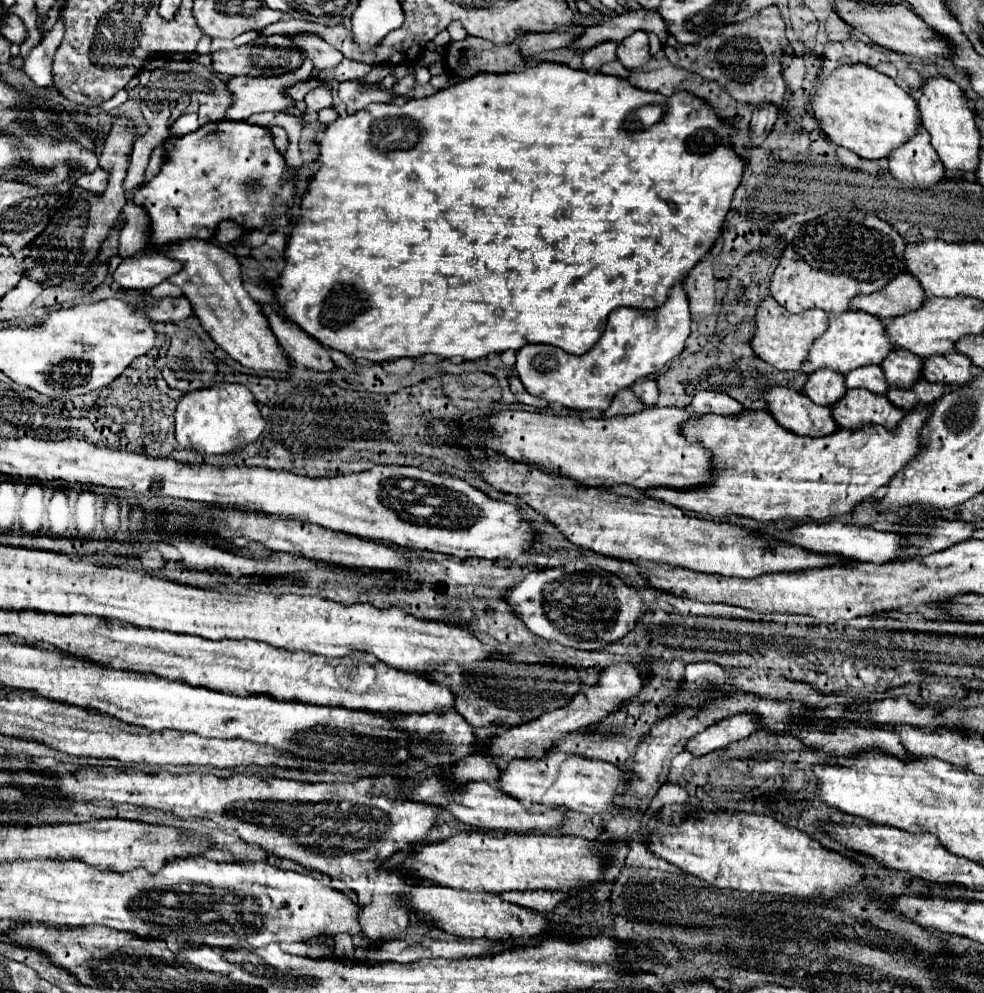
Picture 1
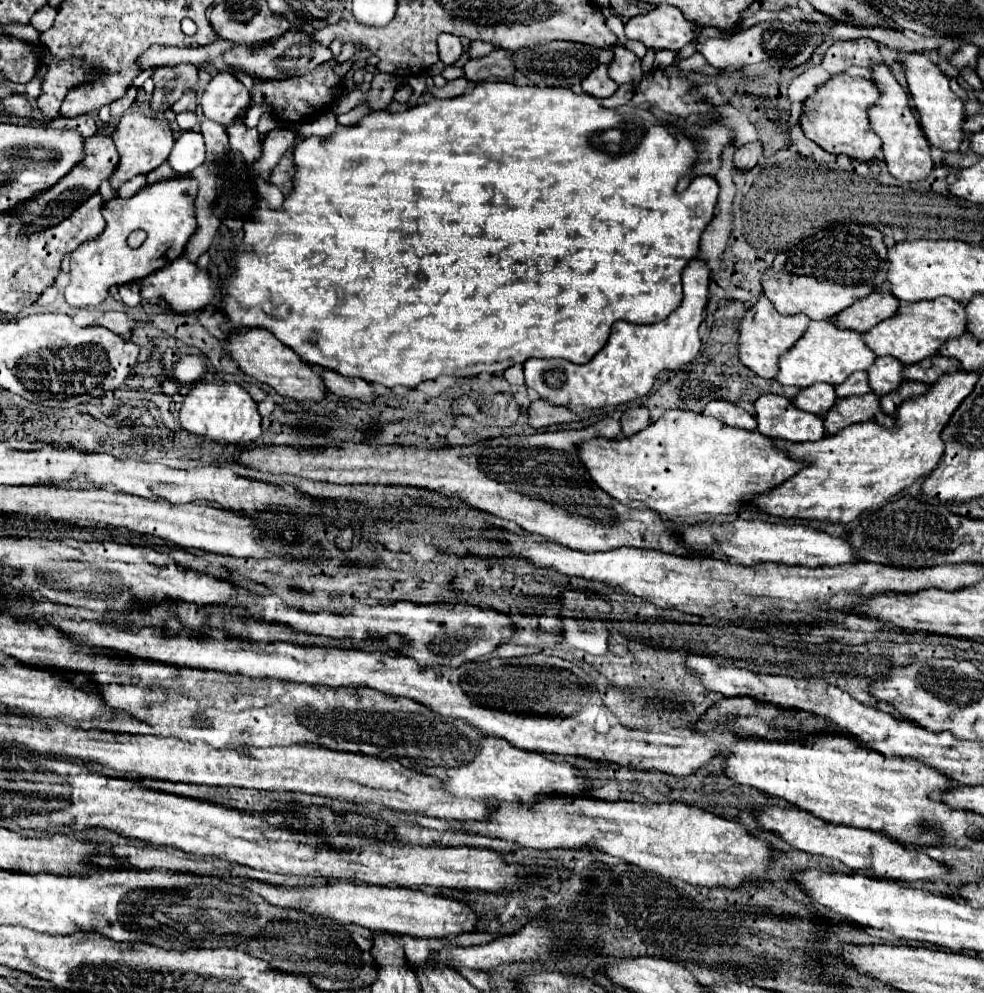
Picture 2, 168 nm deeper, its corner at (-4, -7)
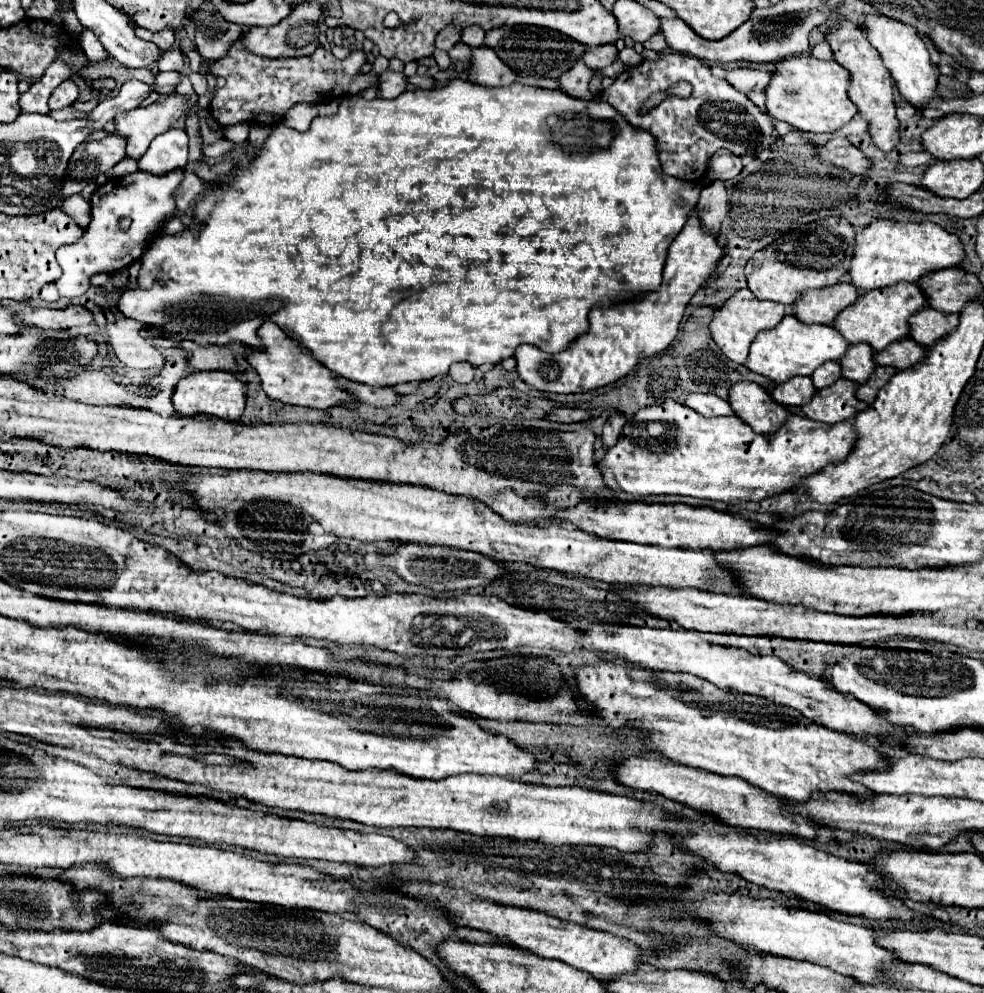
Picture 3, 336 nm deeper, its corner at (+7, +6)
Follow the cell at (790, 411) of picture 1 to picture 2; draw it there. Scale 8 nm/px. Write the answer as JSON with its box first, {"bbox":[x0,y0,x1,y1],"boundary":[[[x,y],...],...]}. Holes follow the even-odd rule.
{"bbox":[754,395,824,443],"boundary":[[[762,395],[758,397],[754,405],[758,431],[768,439],[784,439],[790,443],[804,443],[804,441],[818,441],[824,437],[824,423],[818,415],[810,415],[806,411],[800,411],[782,395]]]}

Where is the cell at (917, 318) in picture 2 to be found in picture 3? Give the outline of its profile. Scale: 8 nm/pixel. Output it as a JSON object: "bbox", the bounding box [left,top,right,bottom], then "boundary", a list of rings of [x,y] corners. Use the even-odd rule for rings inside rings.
{"bbox":[833,282,927,350],"boundary":[[[903,282],[903,284],[895,284],[891,288],[877,288],[877,290],[865,292],[859,298],[859,302],[855,302],[849,308],[845,308],[835,318],[833,326],[851,344],[867,342],[875,350],[885,350],[889,344],[909,338],[909,330],[911,330],[909,328],[909,318],[913,314],[917,314],[921,308],[925,308],[925,306],[927,306],[927,296],[923,294],[921,286],[919,284],[911,284],[911,282]]]}

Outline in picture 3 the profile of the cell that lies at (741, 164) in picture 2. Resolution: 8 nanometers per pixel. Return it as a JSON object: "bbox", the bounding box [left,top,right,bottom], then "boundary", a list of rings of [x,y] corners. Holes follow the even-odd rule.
{"bbox":[707,150,743,180],"boundary":[[[719,150],[709,160],[707,178],[709,180],[729,180],[729,178],[735,178],[743,170],[743,168],[739,168],[739,164],[741,164],[739,156],[731,154],[729,150]]]}

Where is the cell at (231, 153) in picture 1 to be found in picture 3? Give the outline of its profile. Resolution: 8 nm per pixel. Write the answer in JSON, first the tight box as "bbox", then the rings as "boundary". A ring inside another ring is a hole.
{"bbox":[55,168,184,298],"boundary":[[[181,168],[163,176],[149,176],[149,172],[139,170],[99,186],[91,198],[91,222],[83,238],[57,250],[57,262],[63,268],[63,276],[55,282],[59,294],[65,298],[81,296],[89,290],[91,276],[99,272],[117,272],[119,268],[127,268],[137,262],[149,244],[157,238],[165,220],[175,214],[177,206],[173,194],[183,177],[184,171]],[[121,216],[129,216],[133,220],[127,232],[119,228]]]}

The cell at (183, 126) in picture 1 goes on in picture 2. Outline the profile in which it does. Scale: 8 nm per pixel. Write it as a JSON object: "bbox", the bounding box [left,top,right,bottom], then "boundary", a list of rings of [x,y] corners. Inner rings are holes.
{"bbox":[168,131,204,175],"boundary":[[[184,131],[168,157],[168,165],[174,171],[174,175],[190,175],[196,167],[204,163],[204,137],[194,131]]]}

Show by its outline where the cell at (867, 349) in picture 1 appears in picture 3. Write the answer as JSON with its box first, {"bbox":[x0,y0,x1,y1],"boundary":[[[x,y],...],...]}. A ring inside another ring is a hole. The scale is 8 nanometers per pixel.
{"bbox":[745,314,851,384],"boundary":[[[787,314],[775,330],[759,332],[757,340],[751,344],[745,366],[779,384],[793,376],[811,376],[811,372],[827,360],[841,360],[849,346],[851,344],[843,336],[839,336],[835,328],[823,324],[803,324],[797,316]]]}

